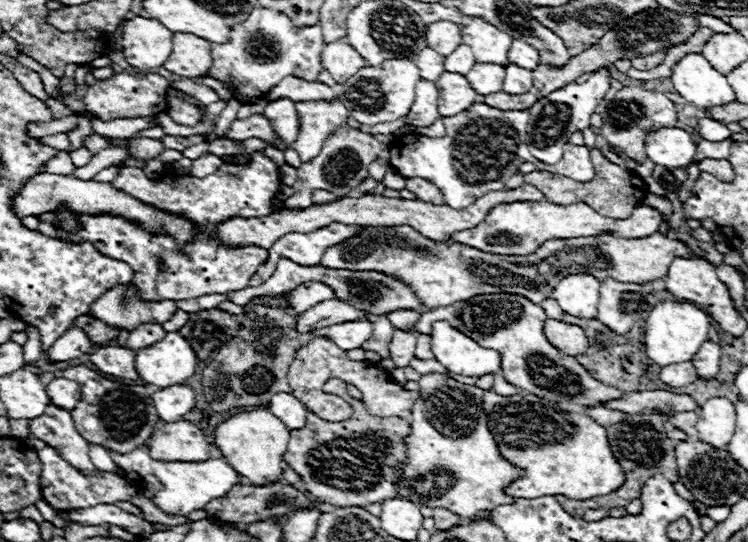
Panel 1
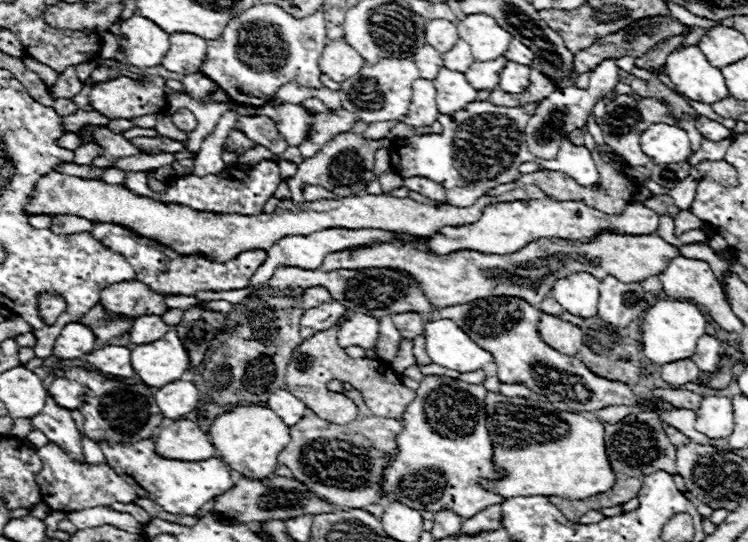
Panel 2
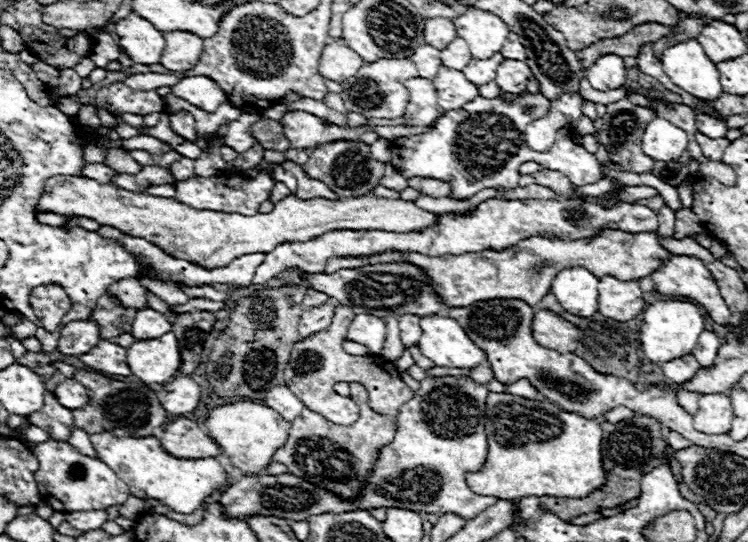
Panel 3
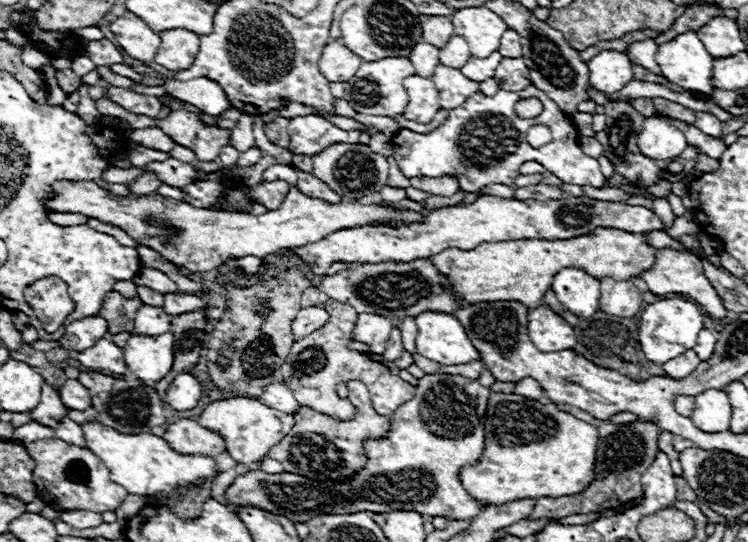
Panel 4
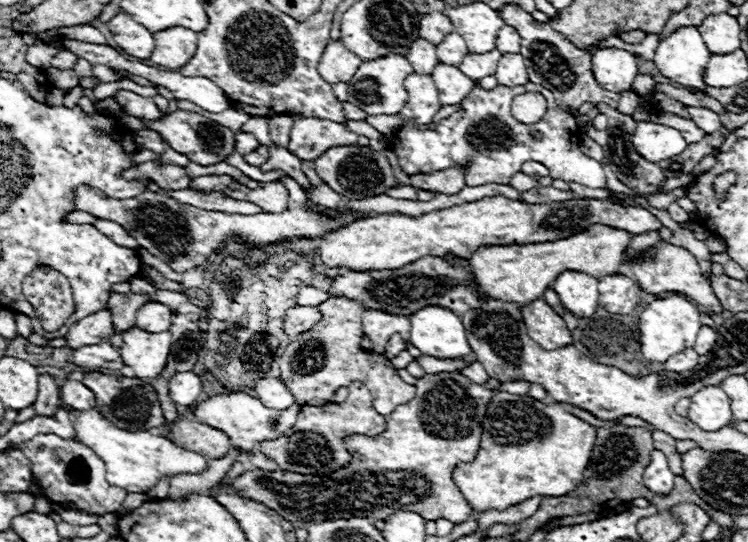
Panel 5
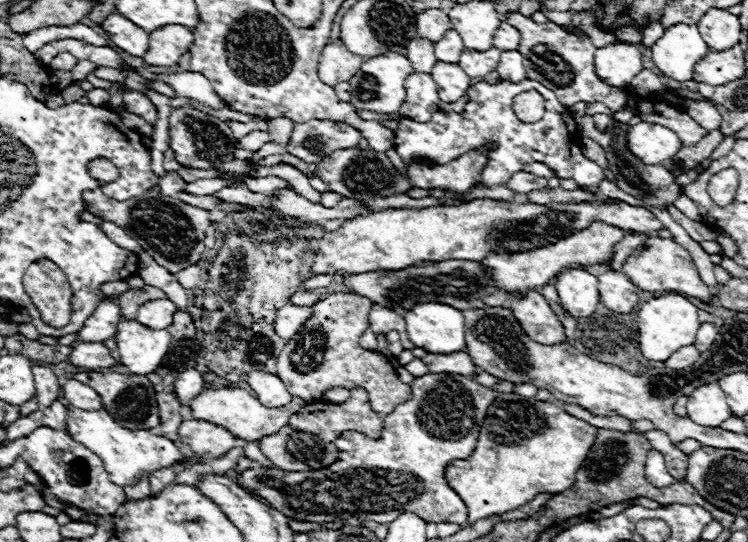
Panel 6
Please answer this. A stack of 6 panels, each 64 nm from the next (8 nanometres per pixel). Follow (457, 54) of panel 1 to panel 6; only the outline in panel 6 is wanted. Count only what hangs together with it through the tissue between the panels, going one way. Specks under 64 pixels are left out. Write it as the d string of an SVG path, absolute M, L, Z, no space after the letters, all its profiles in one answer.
M448 30L440 42L434 44L434 52L436 52L436 58L440 62L456 62L460 60L460 54L466 50L460 34L456 30Z

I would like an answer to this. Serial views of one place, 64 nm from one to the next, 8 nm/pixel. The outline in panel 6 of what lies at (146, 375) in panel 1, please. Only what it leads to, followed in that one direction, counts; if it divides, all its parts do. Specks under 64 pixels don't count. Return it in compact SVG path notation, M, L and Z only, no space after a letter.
M136 320L120 322L116 338L122 364L138 376L154 372L170 348L168 330L150 330Z

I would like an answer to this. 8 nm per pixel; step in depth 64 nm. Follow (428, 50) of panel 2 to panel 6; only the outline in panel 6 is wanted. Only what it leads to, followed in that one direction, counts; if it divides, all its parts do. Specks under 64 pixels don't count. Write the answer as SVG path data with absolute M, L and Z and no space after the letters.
M414 38L406 46L406 58L412 62L416 72L432 72L432 66L438 62L434 56L434 44L426 38Z

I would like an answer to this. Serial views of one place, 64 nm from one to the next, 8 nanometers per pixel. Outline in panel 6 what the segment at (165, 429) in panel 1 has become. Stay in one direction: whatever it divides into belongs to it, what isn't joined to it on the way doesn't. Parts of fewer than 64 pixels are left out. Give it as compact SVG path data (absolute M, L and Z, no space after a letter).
M184 420L178 428L178 440L188 444L202 460L220 458L236 446L236 438L228 430L204 420Z

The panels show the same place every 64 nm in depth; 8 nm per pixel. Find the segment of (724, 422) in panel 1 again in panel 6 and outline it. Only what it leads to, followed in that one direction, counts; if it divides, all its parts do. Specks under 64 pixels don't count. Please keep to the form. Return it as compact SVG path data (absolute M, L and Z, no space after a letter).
M718 382L696 388L688 396L686 408L688 408L688 418L700 426L718 428L726 418L732 416L730 406L726 402L726 394L718 386Z

